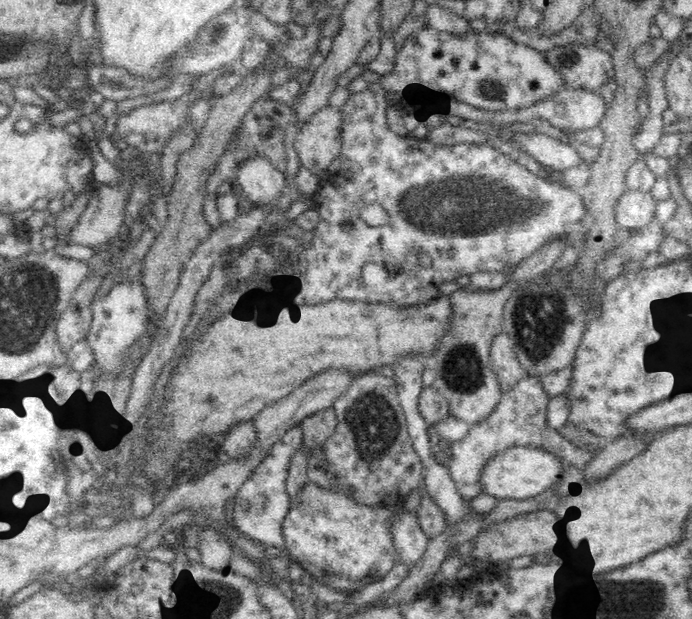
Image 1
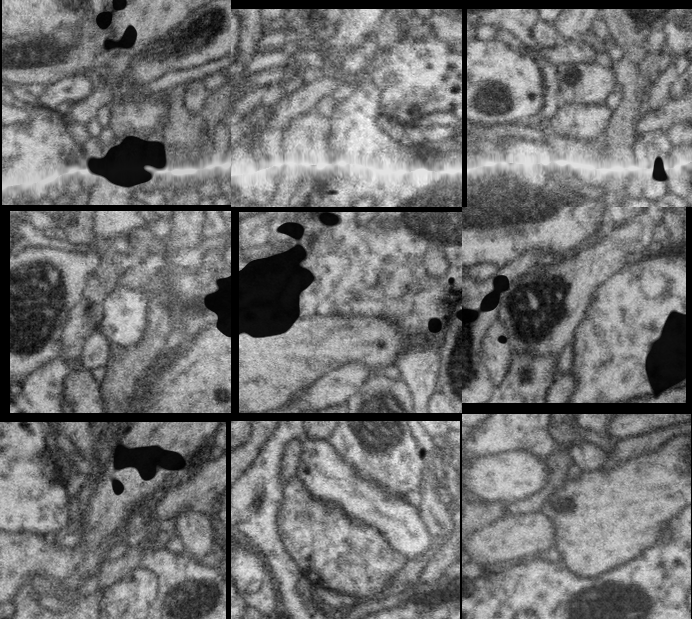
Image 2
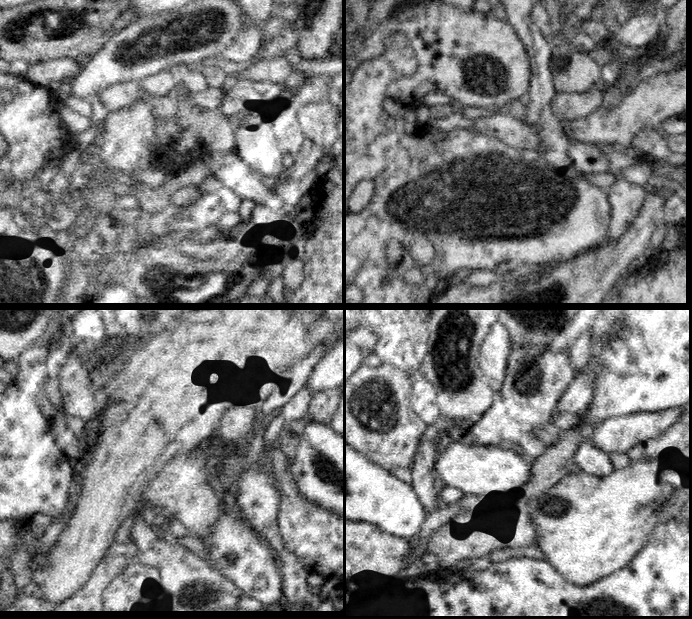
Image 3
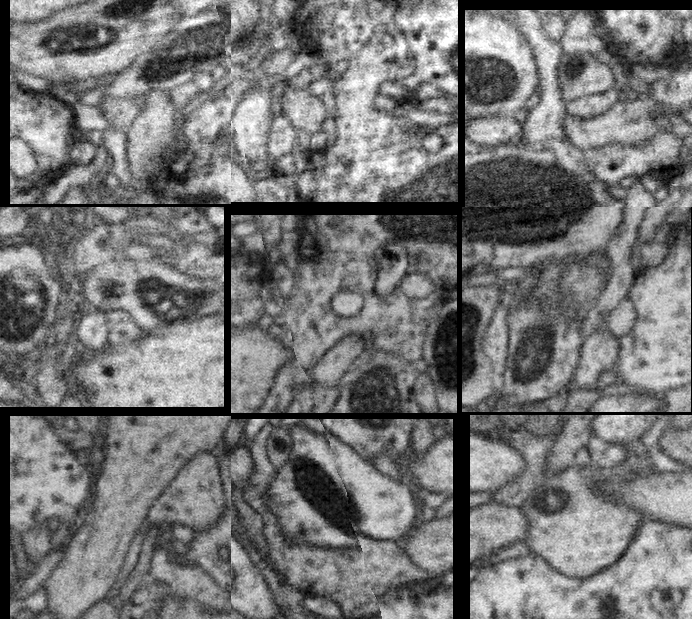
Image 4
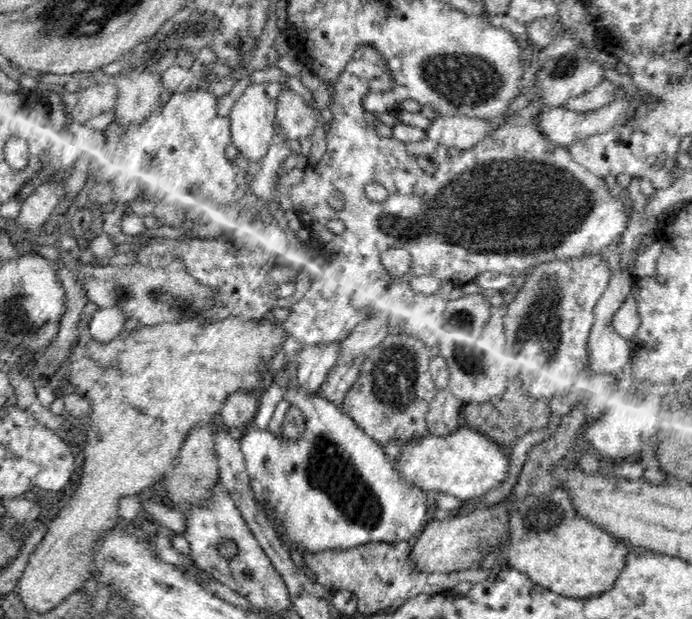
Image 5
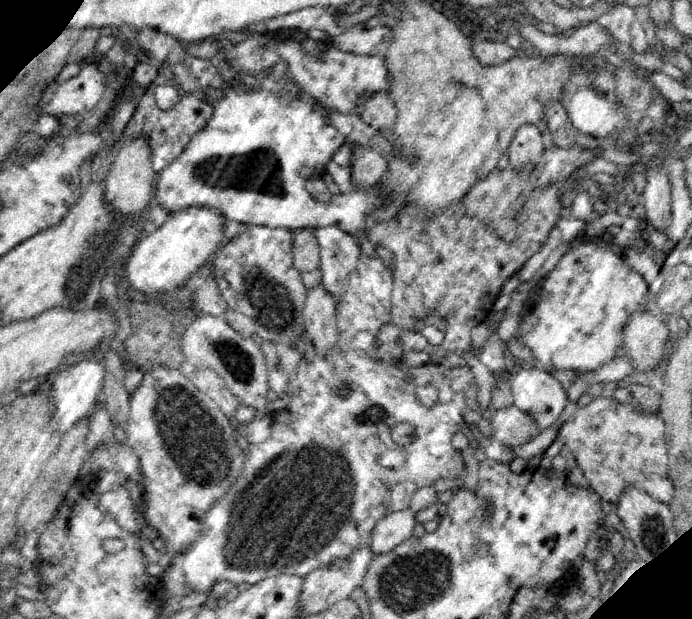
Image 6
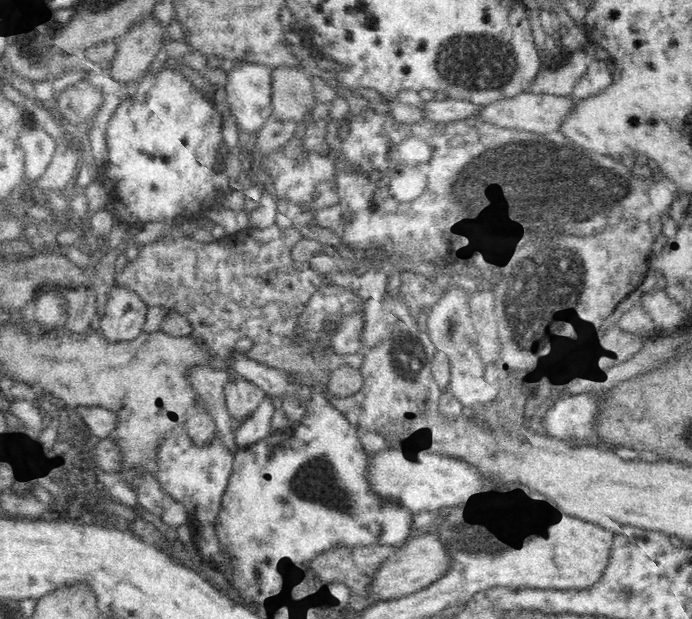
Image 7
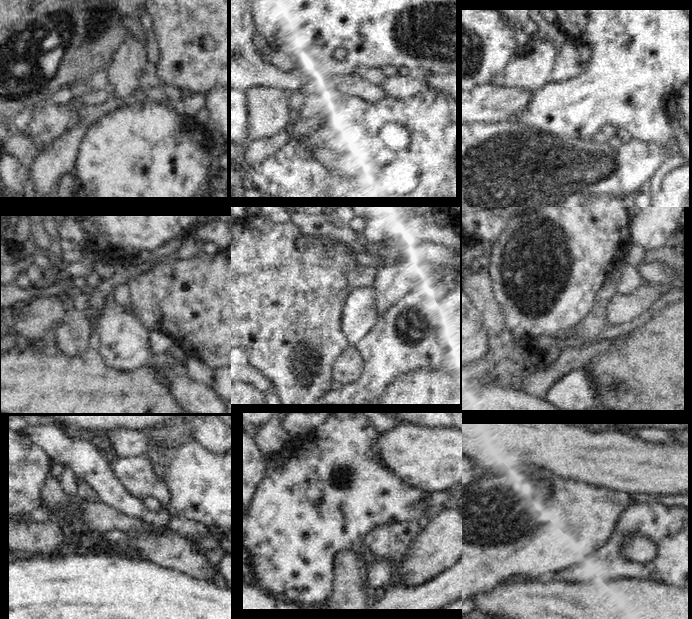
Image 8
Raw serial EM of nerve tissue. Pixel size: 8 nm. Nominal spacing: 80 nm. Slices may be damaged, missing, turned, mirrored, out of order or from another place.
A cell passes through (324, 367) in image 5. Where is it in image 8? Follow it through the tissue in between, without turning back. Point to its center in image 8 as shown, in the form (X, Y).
(360, 313)

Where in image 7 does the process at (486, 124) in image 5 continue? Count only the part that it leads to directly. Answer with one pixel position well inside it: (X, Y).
(450, 110)

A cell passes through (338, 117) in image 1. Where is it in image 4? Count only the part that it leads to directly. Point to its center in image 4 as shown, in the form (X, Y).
(307, 112)

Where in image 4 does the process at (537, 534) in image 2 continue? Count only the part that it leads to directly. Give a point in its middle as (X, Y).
(437, 547)

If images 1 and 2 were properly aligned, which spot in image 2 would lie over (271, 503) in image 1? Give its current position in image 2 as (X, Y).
(263, 498)

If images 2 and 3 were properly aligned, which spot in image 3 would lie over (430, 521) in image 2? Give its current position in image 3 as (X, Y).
(422, 506)

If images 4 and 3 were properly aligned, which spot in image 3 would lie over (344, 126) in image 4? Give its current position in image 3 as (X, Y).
(350, 130)

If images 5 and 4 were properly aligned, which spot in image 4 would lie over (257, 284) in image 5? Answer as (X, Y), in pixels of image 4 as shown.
(248, 299)

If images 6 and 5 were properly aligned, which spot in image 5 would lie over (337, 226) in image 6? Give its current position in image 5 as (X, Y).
(298, 374)

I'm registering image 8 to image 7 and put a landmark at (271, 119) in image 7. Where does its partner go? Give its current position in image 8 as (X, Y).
(256, 138)

